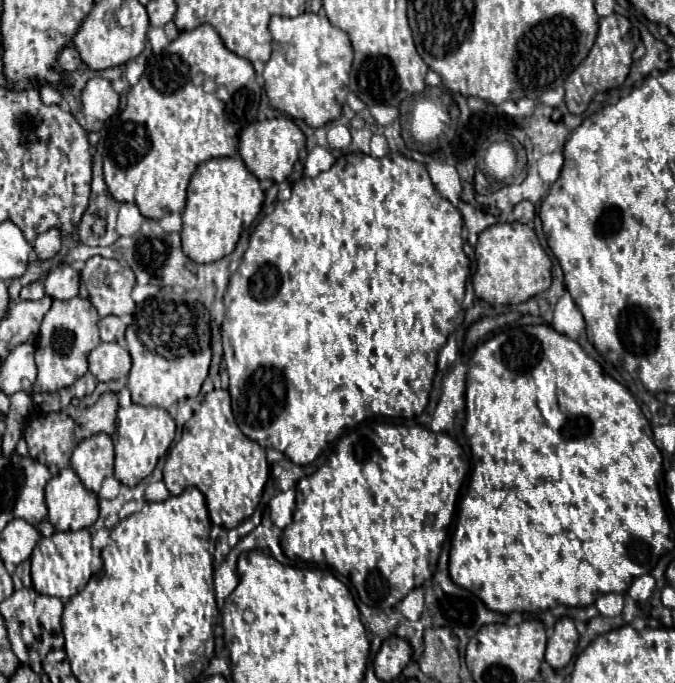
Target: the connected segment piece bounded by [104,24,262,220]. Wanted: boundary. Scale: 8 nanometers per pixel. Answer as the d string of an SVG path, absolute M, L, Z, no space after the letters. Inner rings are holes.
M202 24L198 26L196 30L190 30L190 32L182 32L174 42L170 42L160 54L154 54L152 58L148 58L148 64L146 64L146 70L140 78L140 82L136 86L130 88L128 92L128 106L126 110L122 110L118 114L118 120L114 120L114 124L110 126L110 134L106 138L106 150L104 150L104 180L106 180L106 186L112 194L112 198L116 202L130 202L130 204L136 204L140 208L140 214L148 220L160 220L164 218L166 214L172 214L172 212L182 212L184 210L184 204L186 204L186 188L188 188L188 182L190 182L190 176L194 174L196 166L210 160L210 158L218 158L218 156L232 156L236 154L238 150L238 136L242 132L244 126L248 126L248 108L254 106L260 102L260 92L262 88L258 86L256 82L256 74L254 74L254 68L252 64L246 60L246 58L240 58L236 56L234 52L226 50L224 42L220 40L218 32L210 26L210 24Z

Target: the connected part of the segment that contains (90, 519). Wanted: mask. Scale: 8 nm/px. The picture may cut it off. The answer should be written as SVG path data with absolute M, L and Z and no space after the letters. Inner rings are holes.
M64 468L46 484L46 506L48 506L48 520L58 532L90 528L98 518L98 496L82 486L80 478L72 468Z

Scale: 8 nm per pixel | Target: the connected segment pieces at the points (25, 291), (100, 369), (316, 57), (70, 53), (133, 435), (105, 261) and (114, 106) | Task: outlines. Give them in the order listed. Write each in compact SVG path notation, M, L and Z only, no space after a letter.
M30 282L30 284L22 286L20 300L40 300L40 298L44 298L44 290L42 290L40 282Z
M102 342L90 352L88 364L90 364L90 372L100 382L110 382L110 380L128 376L132 358L130 358L130 352L126 348L122 348L120 344L116 344L116 342L104 344Z
M304 12L296 18L274 16L270 20L270 34L272 34L272 56L264 68L264 90L268 94L270 106L280 110L282 114L304 120L312 128L338 120L348 96L346 80L352 66L352 44L348 40L348 34L332 26L326 16L314 12Z
M64 48L64 50L58 54L58 66L60 66L64 72L74 72L74 70L80 66L80 56L78 56L76 48Z
M132 404L130 408L118 410L118 428L111 436L114 444L114 476L126 484L136 486L140 480L152 474L160 456L166 454L176 434L176 424L164 408Z
M92 256L90 260L86 260L80 276L100 318L110 314L124 316L134 312L136 304L130 292L136 284L136 278L126 264L104 256Z
M94 76L88 80L86 88L82 90L82 112L88 132L98 132L102 124L118 110L118 98L118 92L106 78Z

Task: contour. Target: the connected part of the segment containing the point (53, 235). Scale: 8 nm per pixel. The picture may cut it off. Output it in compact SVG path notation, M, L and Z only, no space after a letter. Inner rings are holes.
M48 230L44 234L40 234L36 240L34 240L34 254L58 254L60 252L60 246L62 246L62 240L60 240L60 234L58 230Z

